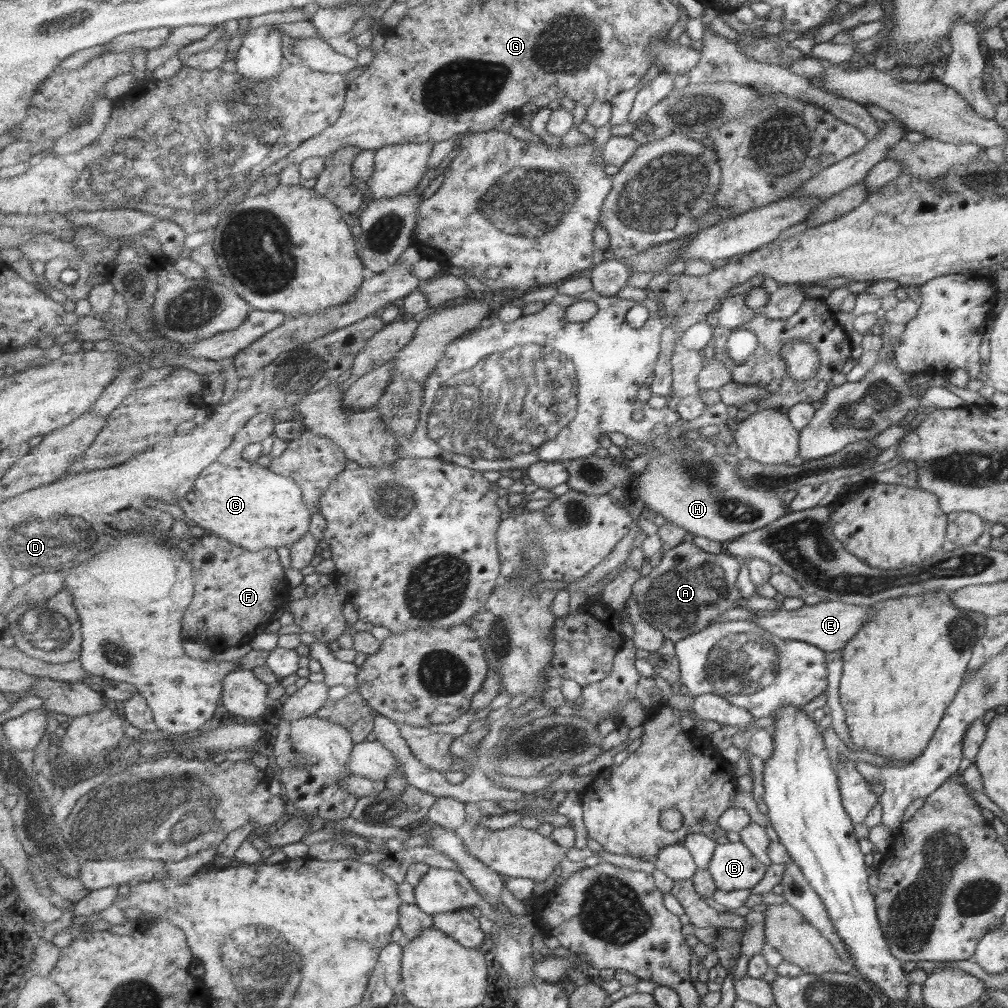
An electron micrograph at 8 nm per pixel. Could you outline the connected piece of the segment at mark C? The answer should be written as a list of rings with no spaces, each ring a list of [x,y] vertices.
[[[259,413],[249,420],[233,442],[221,456],[208,466],[195,482],[192,490],[187,494],[187,498],[178,501],[180,508],[185,516],[198,526],[202,527],[207,533],[219,535],[229,539],[232,543],[244,546],[246,550],[255,551],[265,548],[290,548],[295,542],[299,542],[311,528],[311,518],[313,511],[305,505],[303,501],[303,489],[301,485],[291,477],[277,474],[269,467],[263,467],[257,461],[250,461],[243,457],[244,448],[251,443],[257,442],[273,434],[275,428],[275,418],[267,413]]]

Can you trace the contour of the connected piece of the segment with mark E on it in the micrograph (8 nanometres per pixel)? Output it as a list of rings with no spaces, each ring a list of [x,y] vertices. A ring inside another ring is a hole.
[[[828,600],[827,602],[820,601],[815,605],[803,605],[795,610],[787,610],[787,608],[782,607],[773,616],[761,616],[761,618],[751,620],[751,622],[775,637],[782,638],[782,640],[797,640],[815,646],[823,652],[832,652],[843,649],[850,638],[853,638],[857,633],[857,630],[860,630],[862,625],[870,622],[873,618],[874,612],[869,606]]]

